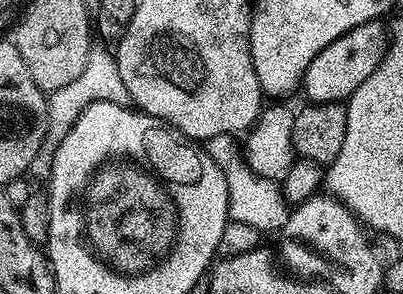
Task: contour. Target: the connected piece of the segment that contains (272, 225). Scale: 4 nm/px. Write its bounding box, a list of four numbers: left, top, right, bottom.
[207,133,291,235]

